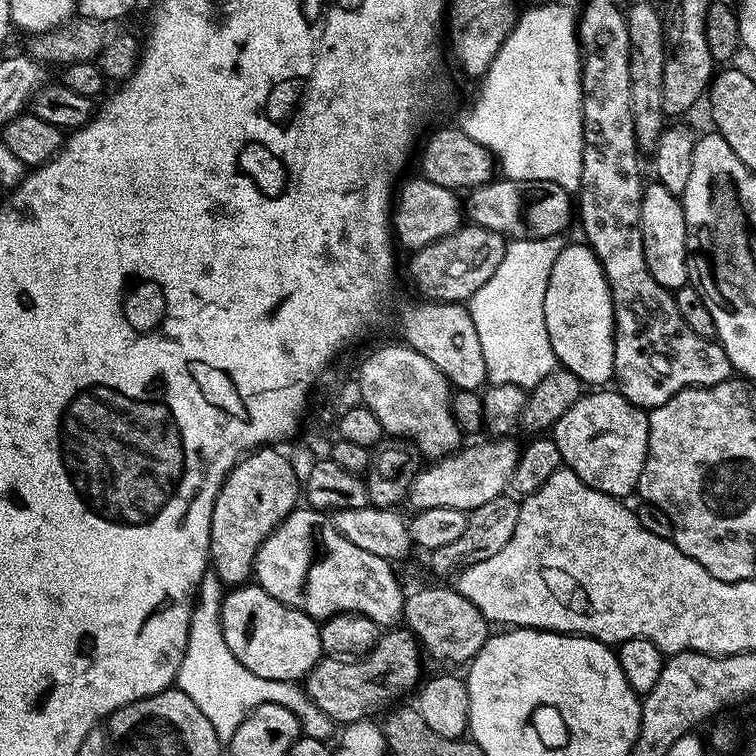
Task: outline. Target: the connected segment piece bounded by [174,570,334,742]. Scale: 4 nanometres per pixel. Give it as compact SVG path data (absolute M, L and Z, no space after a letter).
M211 570L205 572L192 605L188 641L174 681L175 687L182 689L186 698L190 698L190 702L194 702L194 706L206 714L210 726L214 726L214 734L218 734L221 742L234 738L234 730L238 730L245 718L263 704L286 706L286 710L290 710L300 720L303 735L327 741L328 735L334 731L333 722L326 714L322 714L322 710L318 710L318 706L314 706L299 683L258 678L258 674L246 670L246 666L242 666L242 662L230 654L230 646L226 646L220 621L225 595L225 585L220 583L216 573Z

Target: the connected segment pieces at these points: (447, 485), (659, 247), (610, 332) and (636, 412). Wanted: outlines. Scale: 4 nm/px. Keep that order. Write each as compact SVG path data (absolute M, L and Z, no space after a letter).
M488 438L485 444L472 444L461 447L440 460L433 460L427 466L421 467L412 479L412 485L408 487L407 507L412 507L413 513L421 512L434 506L446 506L446 510L462 510L471 514L478 510L478 506L486 506L494 498L498 498L511 485L514 466L520 457L521 445L515 444L512 438Z
M652 182L645 187L642 206L640 207L640 229L644 239L644 257L654 282L663 288L675 290L689 283L688 271L688 231L681 197L666 190L666 186Z
M565 243L554 258L544 303L546 334L550 334L550 346L561 369L576 375L584 386L604 386L614 376L614 306L606 274L594 250L587 243L579 243Z
M592 390L589 391L592 393L582 395L551 427L550 438L558 446L563 467L578 474L578 478L582 478L582 482L586 482L591 489L624 500L637 491L648 457L648 412L637 404L631 404L619 391L604 391L608 390Z

